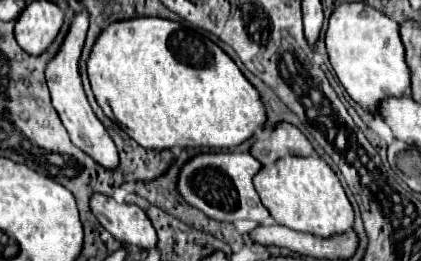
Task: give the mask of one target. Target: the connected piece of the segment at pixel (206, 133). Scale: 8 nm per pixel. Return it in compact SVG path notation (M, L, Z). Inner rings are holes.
M158 16L112 22L98 34L86 64L98 106L144 148L232 148L250 138L266 120L256 88L242 76L232 58L212 40L180 22Z

